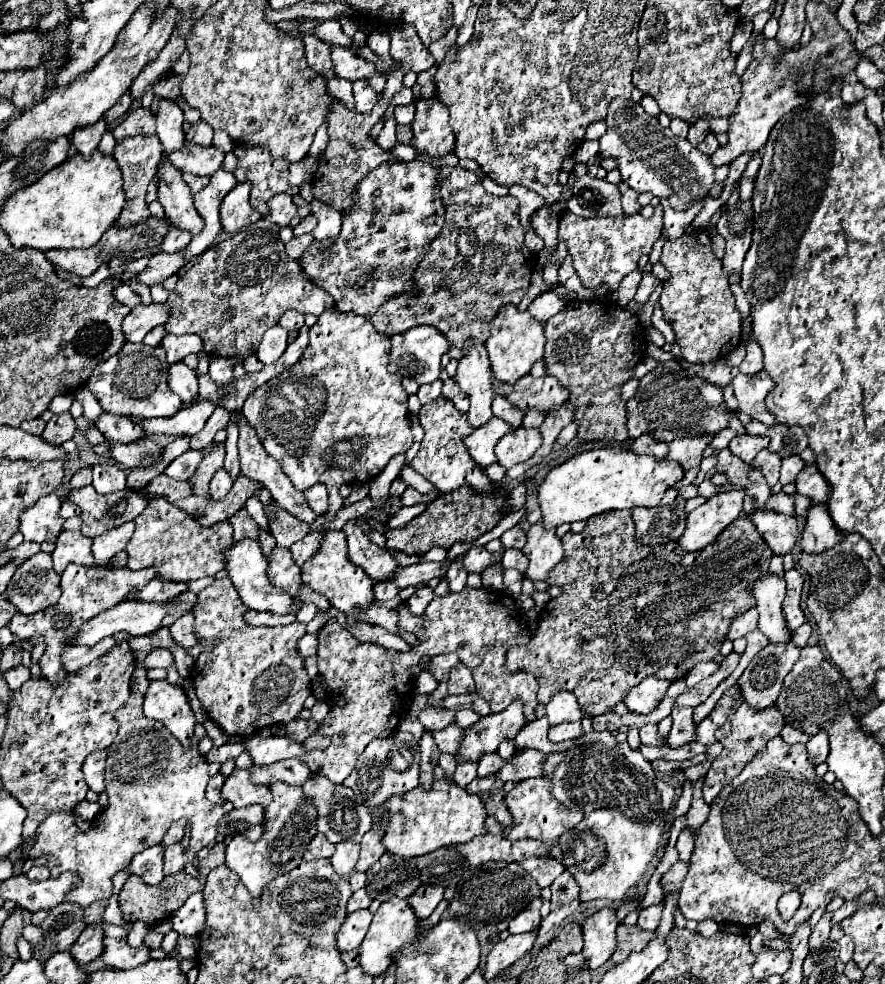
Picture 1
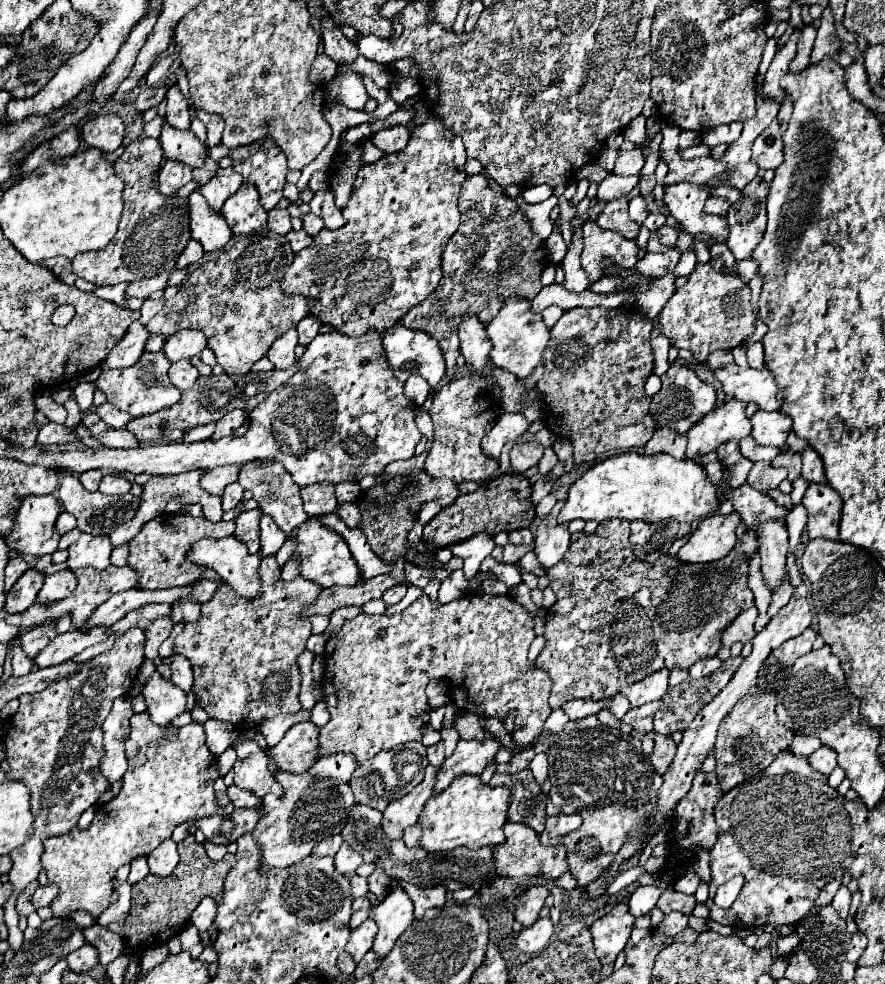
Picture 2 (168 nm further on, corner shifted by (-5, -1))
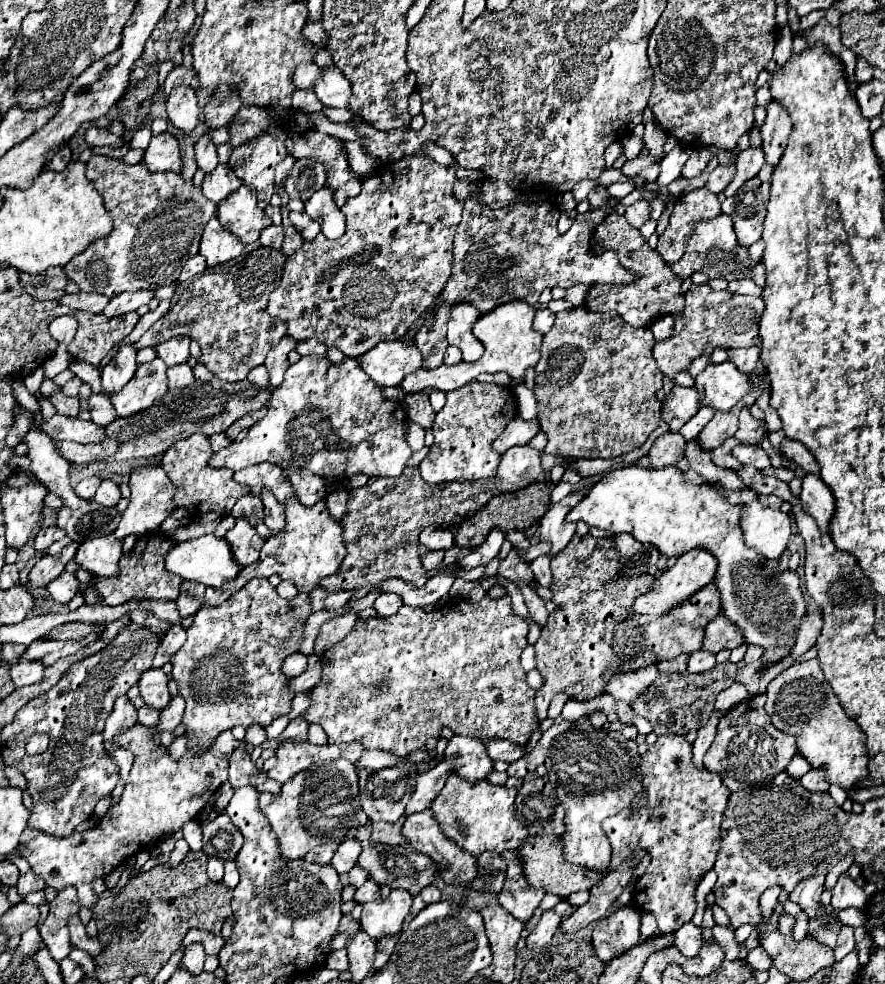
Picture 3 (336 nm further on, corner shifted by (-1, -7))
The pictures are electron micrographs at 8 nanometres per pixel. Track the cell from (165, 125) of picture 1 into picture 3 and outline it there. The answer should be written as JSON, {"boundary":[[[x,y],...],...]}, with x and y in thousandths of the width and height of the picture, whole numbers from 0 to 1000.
{"boundary":[[[200,88],[189,101],[189,117],[198,131],[216,135],[225,125],[223,97],[216,88]]]}

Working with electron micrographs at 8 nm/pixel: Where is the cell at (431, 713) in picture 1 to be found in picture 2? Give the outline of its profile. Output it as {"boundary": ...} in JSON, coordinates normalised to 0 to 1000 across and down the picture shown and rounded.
{"boundary":[[[519,725],[514,731],[514,741],[519,743],[521,751],[539,751],[548,753],[548,733],[534,725]]]}

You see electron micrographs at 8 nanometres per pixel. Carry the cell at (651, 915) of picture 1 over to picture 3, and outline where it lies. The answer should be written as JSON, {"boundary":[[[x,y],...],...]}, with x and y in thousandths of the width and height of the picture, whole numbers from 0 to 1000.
{"boundary":[[[774,938],[760,950],[763,950],[760,960],[765,960],[765,964],[774,973],[785,973],[788,971],[790,962],[792,962],[792,944],[790,942],[785,942],[783,938]]]}

